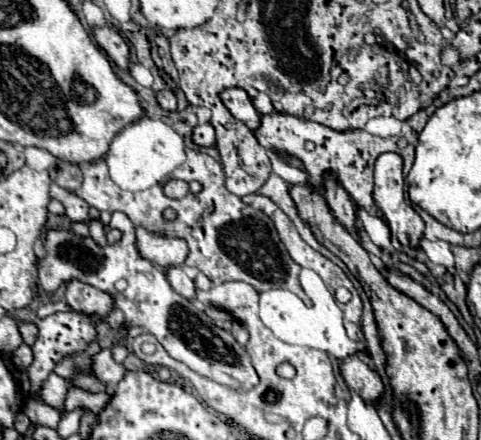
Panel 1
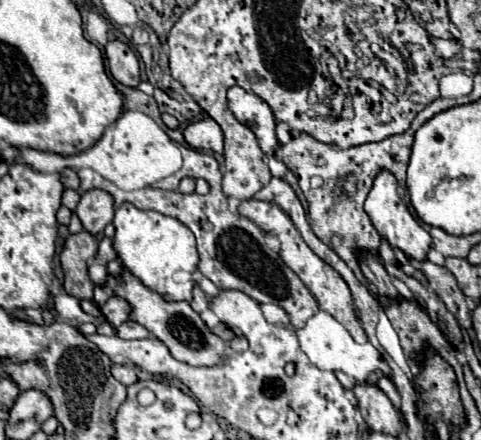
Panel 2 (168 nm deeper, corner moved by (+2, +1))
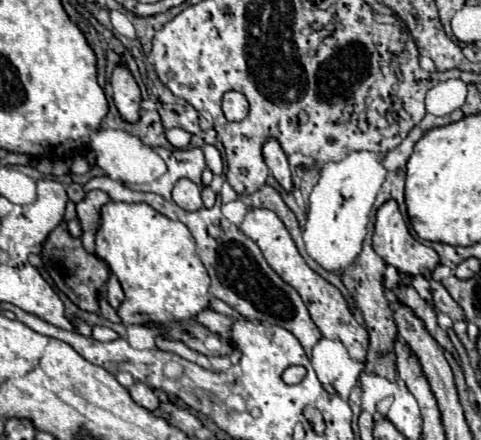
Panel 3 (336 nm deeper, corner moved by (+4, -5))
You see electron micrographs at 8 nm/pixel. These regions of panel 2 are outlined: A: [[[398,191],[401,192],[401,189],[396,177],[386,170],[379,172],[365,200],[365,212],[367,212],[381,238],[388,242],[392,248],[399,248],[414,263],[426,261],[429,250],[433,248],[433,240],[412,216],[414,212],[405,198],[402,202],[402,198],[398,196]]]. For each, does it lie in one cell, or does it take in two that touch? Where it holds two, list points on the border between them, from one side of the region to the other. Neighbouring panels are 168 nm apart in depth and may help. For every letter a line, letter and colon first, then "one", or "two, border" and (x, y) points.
A: one

